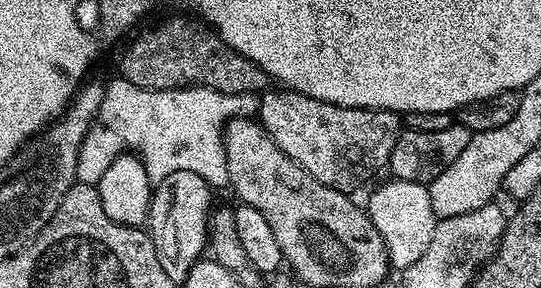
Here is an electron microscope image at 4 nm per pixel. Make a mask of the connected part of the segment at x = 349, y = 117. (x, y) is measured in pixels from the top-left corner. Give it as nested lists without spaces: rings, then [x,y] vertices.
[[[286,87],[276,88],[276,93],[267,91],[258,98],[257,101],[257,120],[263,129],[271,136],[273,143],[277,143],[277,147],[281,147],[281,151],[285,151],[285,155],[289,155],[289,159],[293,159],[305,171],[309,171],[309,175],[313,175],[313,179],[317,179],[325,187],[333,187],[337,191],[348,195],[354,194],[354,189],[359,189],[378,169],[386,170],[388,168],[391,156],[393,155],[393,147],[397,143],[401,132],[400,114],[389,111],[388,109],[358,109],[357,107],[341,107],[333,103],[325,103],[321,99],[313,99],[304,93],[297,93],[293,89]]]

